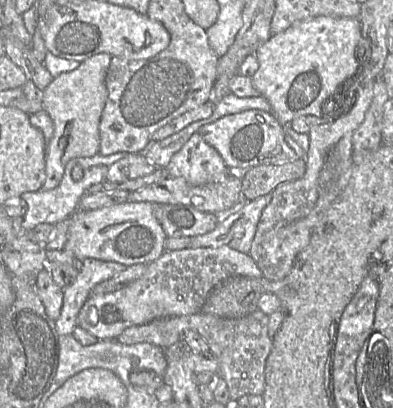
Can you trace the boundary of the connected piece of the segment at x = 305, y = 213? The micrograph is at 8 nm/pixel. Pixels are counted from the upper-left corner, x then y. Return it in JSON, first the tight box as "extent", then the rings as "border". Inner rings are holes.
{"extent":[249,81,374,281],"border":[[[374,81],[363,84],[347,114],[310,128],[304,175],[280,183],[272,191],[272,198],[261,213],[249,252],[264,278],[280,281],[287,276],[296,256],[308,245],[311,231],[321,213],[348,183],[352,170],[352,136],[372,101],[373,86]]]}

